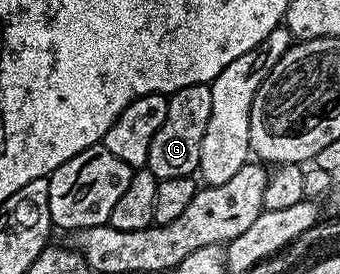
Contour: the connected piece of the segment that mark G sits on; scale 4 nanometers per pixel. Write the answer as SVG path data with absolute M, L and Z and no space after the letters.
M207 83L192 84L174 91L167 97L168 116L152 136L148 148L145 169L158 180L163 178L188 178L200 164L200 144L204 144L204 132L208 129L208 116L212 116L212 92Z

